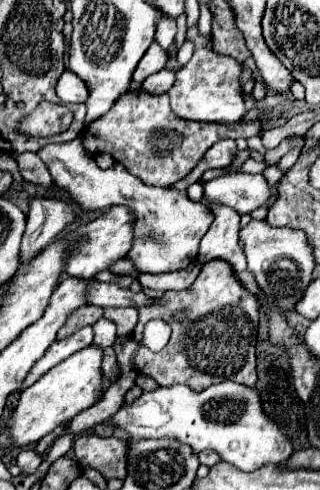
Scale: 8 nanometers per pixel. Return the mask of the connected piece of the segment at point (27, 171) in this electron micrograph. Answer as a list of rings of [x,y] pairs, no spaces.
[[[32,152],[18,154],[16,162],[18,162],[18,170],[20,170],[24,180],[28,180],[32,184],[42,184],[42,186],[50,186],[52,184],[48,168],[44,166],[44,162],[36,154],[32,154]]]

